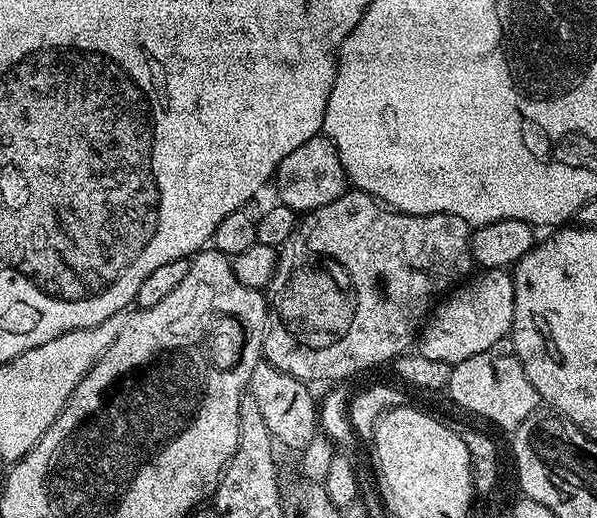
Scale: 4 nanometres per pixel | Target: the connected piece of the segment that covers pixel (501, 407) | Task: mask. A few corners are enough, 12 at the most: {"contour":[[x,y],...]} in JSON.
{"contour":[[517,357],[450,370],[460,408],[513,431],[540,398]]}

